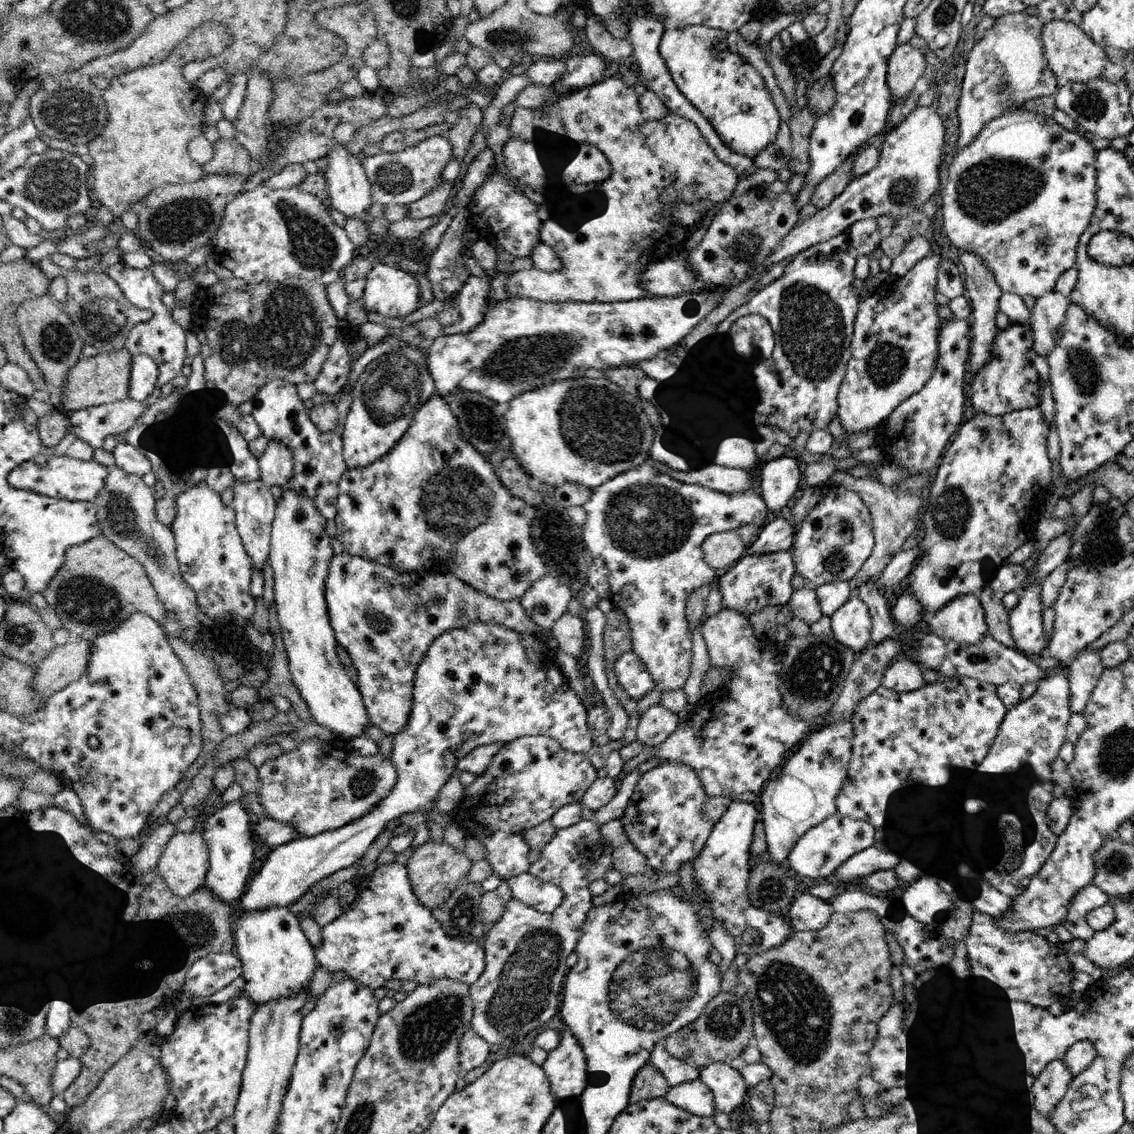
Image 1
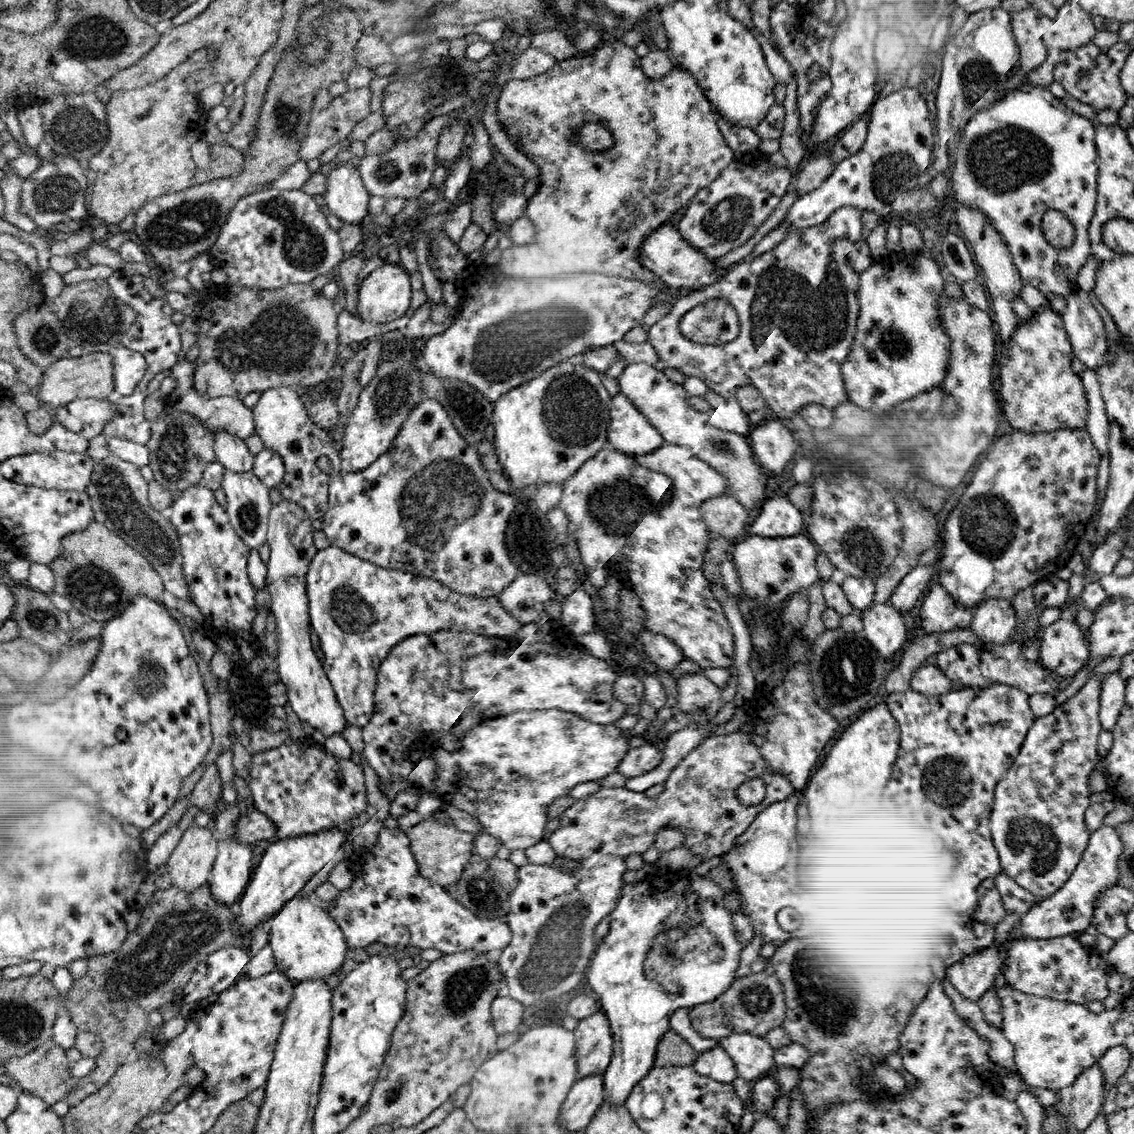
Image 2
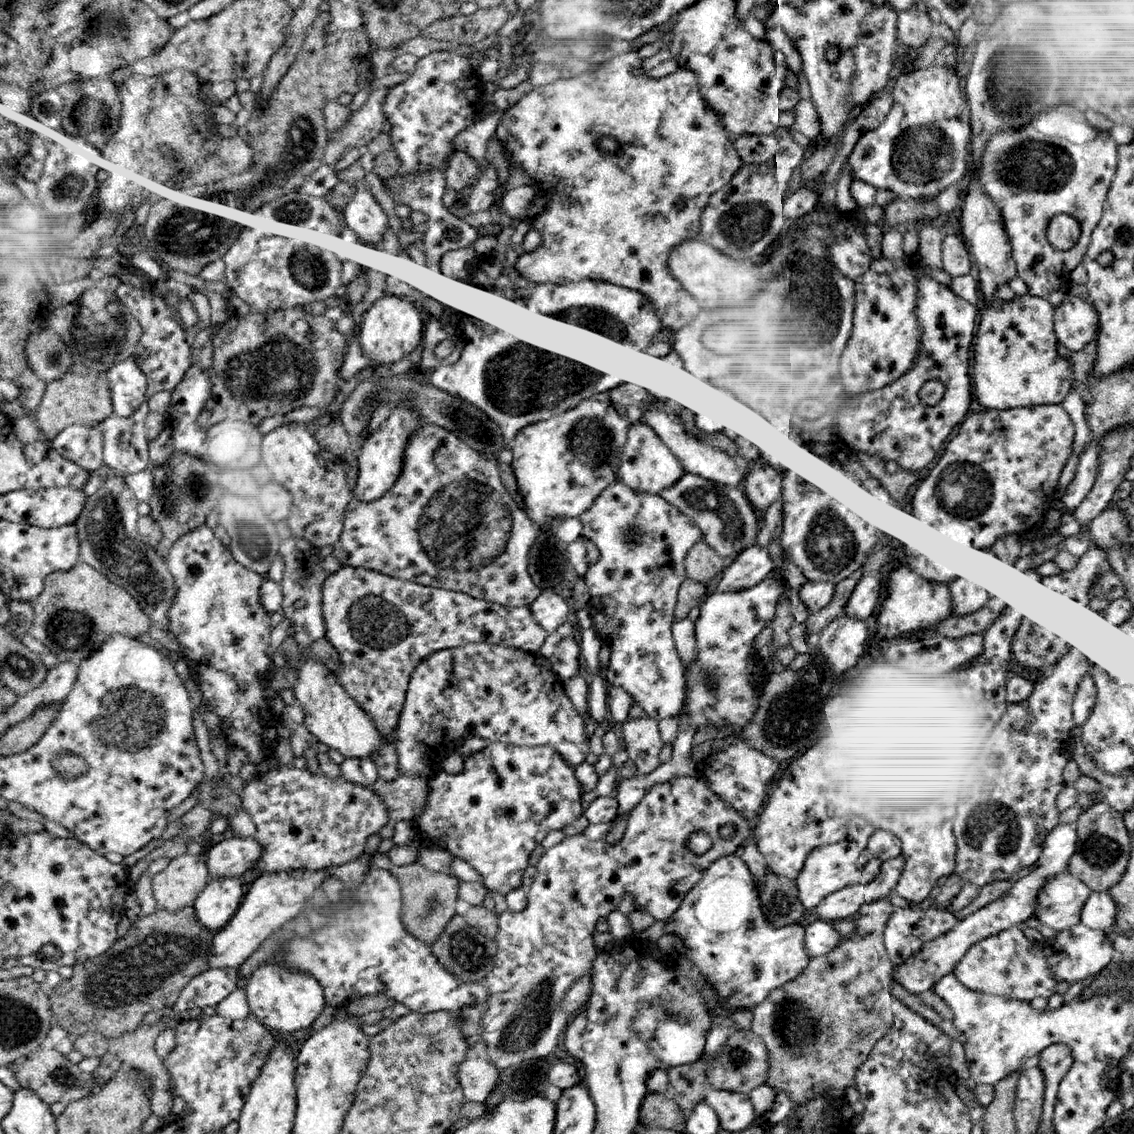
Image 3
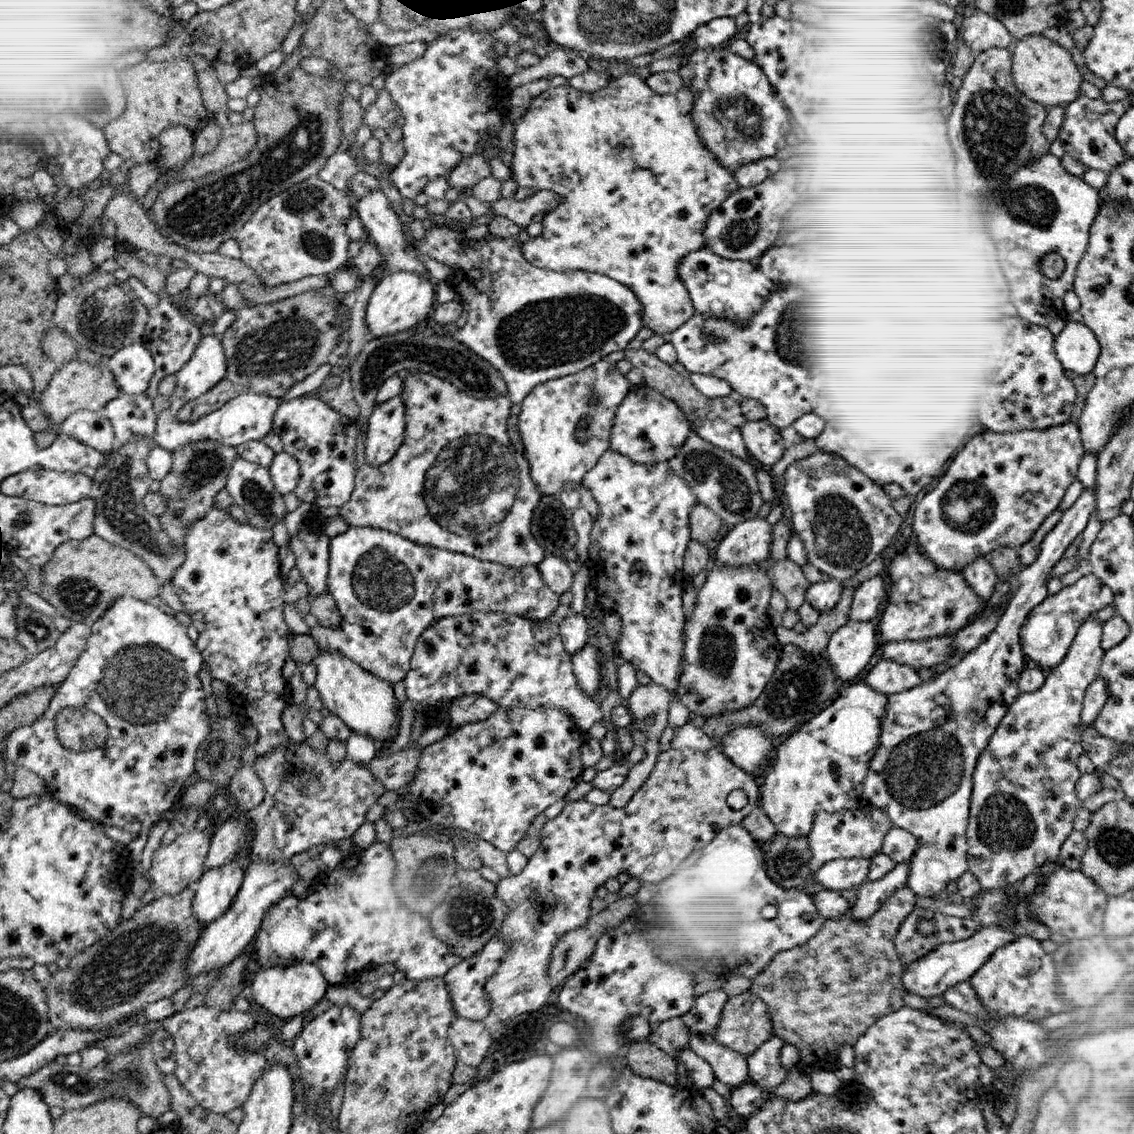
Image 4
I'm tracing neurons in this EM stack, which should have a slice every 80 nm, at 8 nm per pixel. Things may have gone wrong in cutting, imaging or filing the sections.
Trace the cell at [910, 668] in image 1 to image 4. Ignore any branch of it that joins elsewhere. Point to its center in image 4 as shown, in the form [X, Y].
[887, 677]

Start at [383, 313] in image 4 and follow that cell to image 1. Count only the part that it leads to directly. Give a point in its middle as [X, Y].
[391, 293]

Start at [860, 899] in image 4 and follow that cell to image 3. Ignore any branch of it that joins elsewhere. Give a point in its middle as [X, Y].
[883, 888]

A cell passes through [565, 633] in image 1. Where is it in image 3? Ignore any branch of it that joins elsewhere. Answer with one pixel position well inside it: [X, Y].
[566, 661]

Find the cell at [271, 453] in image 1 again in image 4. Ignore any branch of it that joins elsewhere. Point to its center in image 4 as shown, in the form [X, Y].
[285, 472]

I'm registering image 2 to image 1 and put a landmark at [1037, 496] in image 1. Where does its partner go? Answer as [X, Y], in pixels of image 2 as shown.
[1082, 516]

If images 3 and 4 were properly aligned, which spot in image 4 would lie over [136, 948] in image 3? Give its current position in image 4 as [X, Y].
[138, 937]

